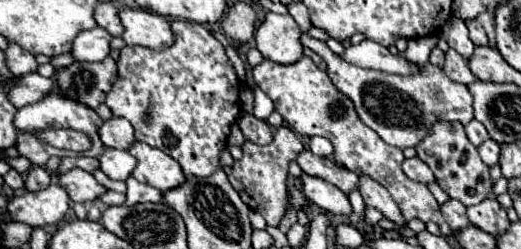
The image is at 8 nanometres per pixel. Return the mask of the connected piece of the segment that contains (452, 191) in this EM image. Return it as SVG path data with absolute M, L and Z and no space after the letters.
M435 124L435 128L423 138L419 146L415 146L417 158L421 158L435 174L437 184L463 206L473 206L485 200L491 192L489 168L479 160L477 148L467 140L461 124Z

